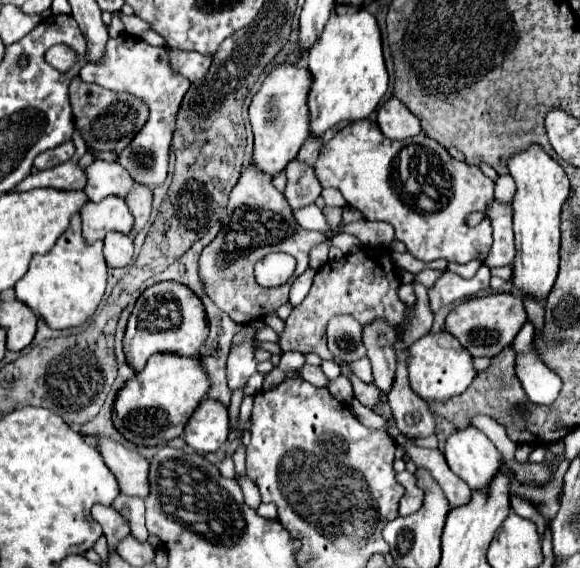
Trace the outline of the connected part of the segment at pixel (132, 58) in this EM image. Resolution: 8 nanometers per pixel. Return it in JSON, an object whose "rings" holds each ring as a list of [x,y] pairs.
{"rings":[[[120,34],[108,40],[102,60],[88,62],[80,70],[80,78],[84,82],[96,82],[108,90],[130,92],[142,98],[150,106],[150,118],[146,126],[138,132],[132,144],[120,152],[118,162],[130,172],[132,180],[136,182],[152,188],[162,184],[168,172],[168,152],[170,152],[172,132],[176,126],[176,112],[186,90],[190,88],[190,80],[184,80],[184,76],[172,68],[170,48],[168,46],[156,48],[136,36]]]}

